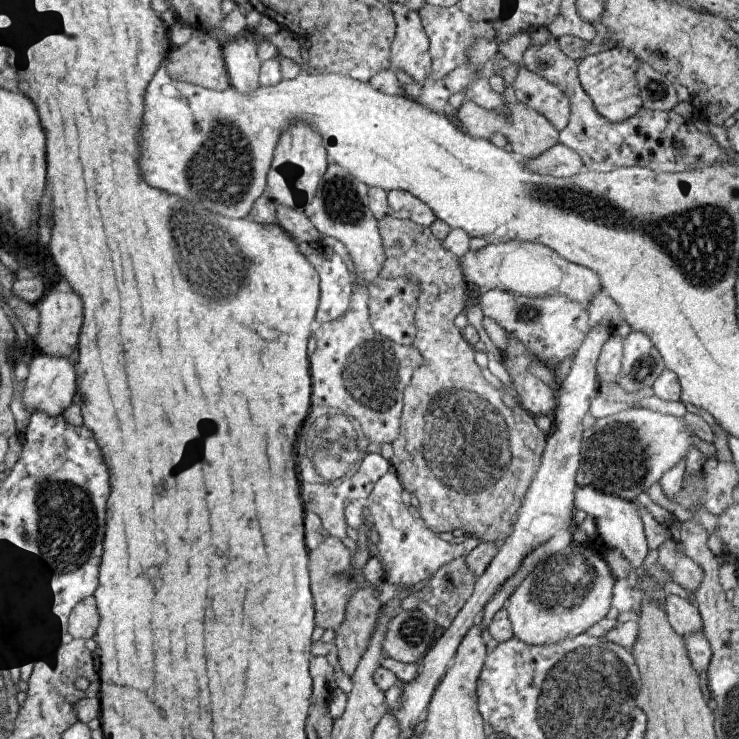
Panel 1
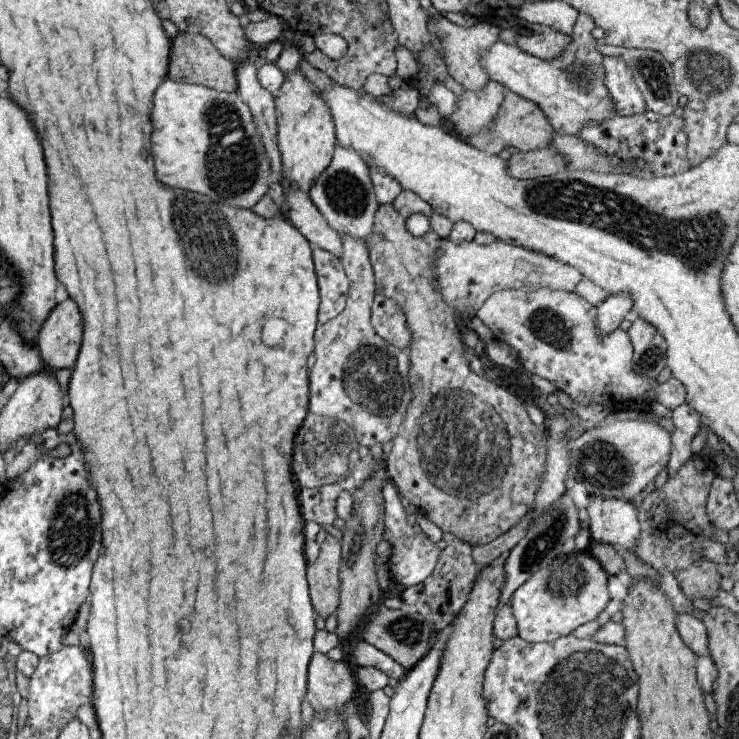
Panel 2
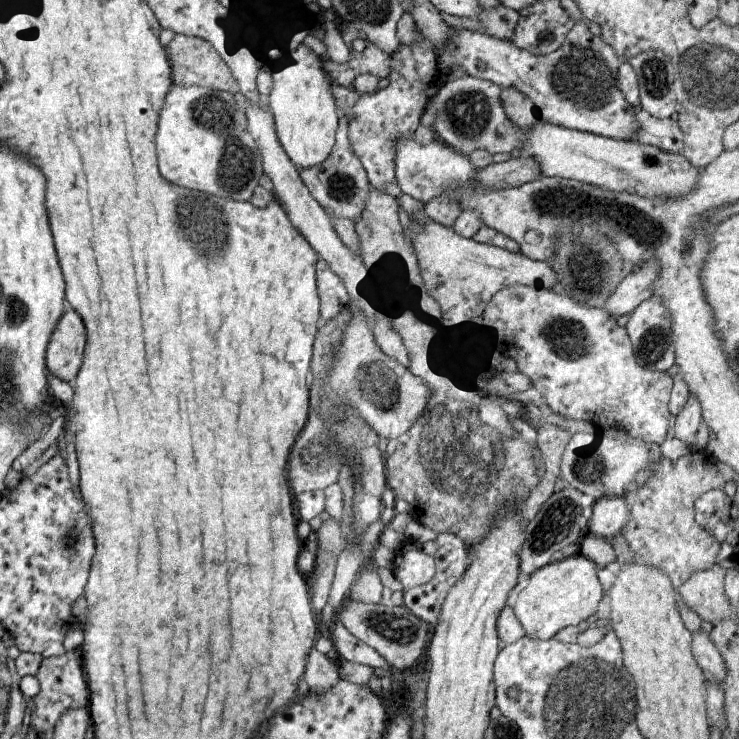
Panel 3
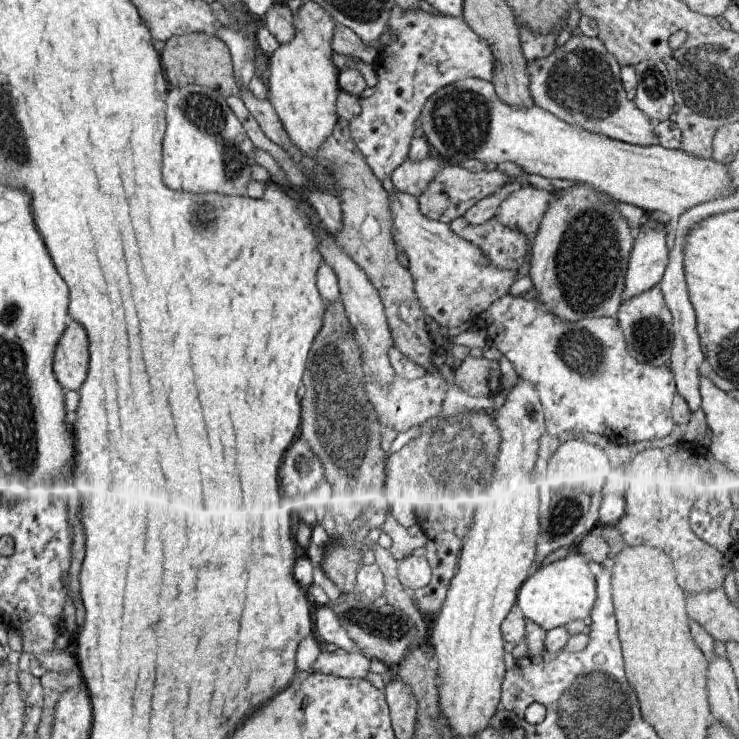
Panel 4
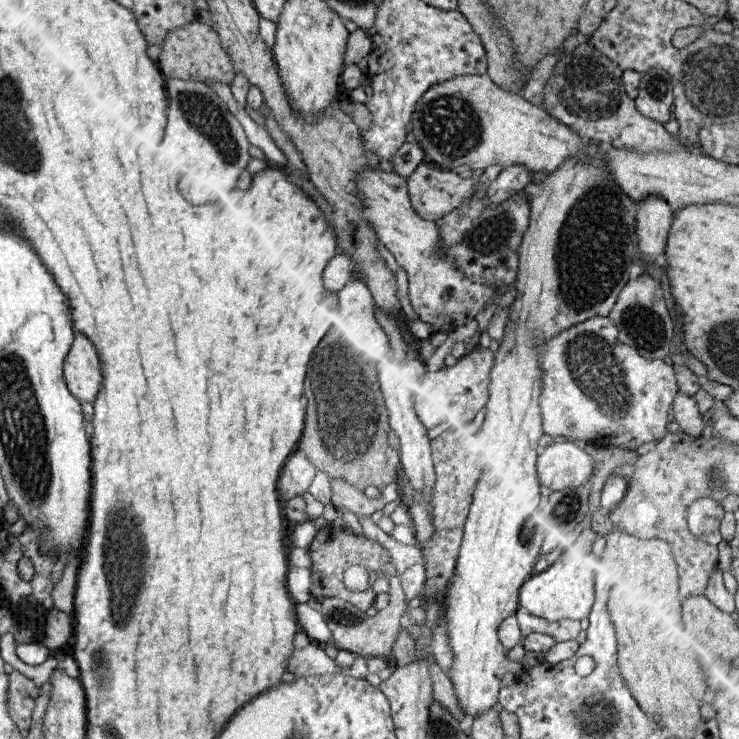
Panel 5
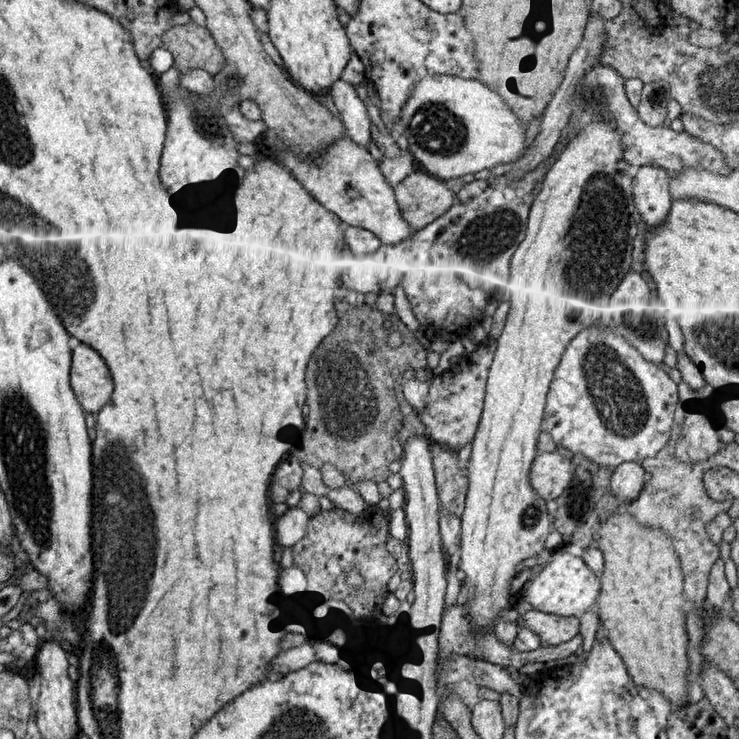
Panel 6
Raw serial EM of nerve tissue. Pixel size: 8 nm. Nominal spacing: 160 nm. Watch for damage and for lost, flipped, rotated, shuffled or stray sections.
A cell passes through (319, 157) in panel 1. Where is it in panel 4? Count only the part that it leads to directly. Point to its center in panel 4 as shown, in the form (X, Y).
(303, 82)

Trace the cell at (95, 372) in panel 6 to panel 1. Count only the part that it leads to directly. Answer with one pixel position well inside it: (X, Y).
(60, 316)

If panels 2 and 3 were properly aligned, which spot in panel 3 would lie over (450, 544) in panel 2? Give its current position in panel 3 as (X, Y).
(450, 544)

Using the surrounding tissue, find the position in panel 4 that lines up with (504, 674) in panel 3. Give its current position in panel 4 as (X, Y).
(507, 674)

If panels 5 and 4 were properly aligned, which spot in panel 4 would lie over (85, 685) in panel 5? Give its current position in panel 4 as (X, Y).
(85, 682)

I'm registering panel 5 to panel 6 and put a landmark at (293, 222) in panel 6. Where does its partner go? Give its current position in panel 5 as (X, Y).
(293, 219)

